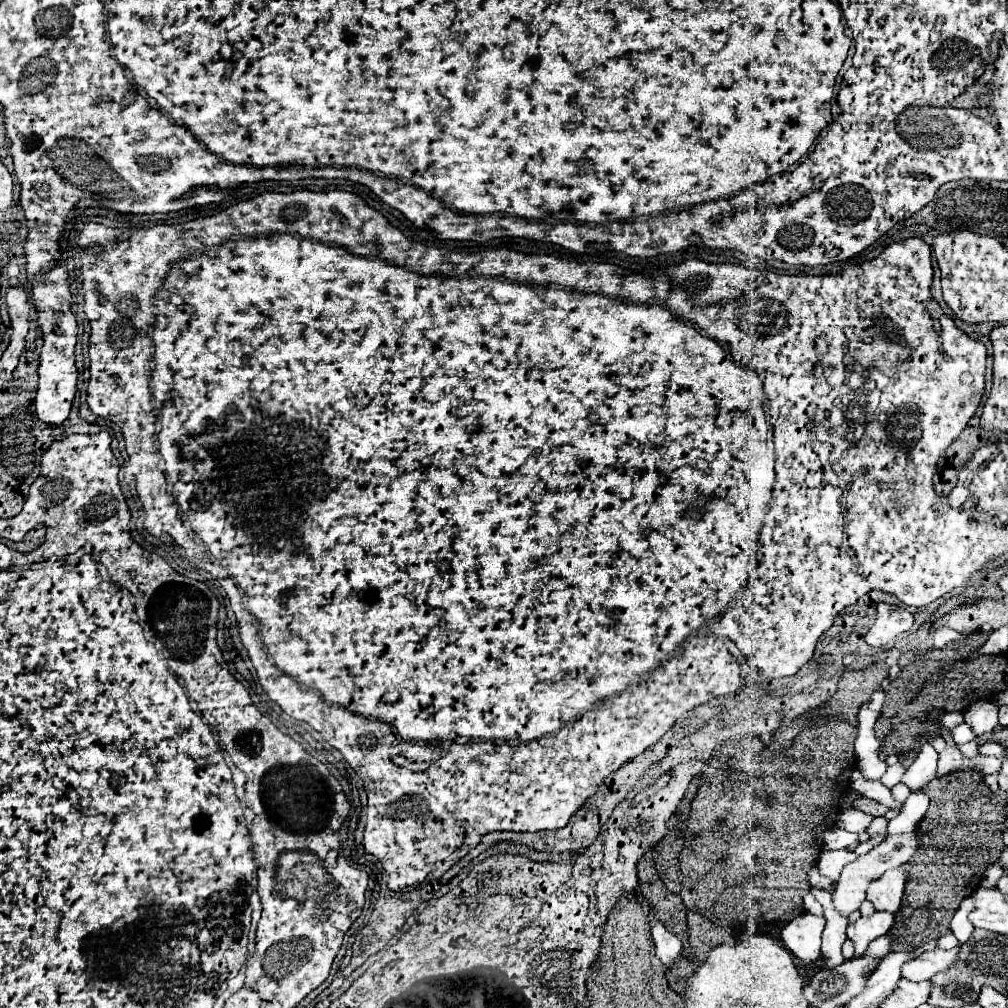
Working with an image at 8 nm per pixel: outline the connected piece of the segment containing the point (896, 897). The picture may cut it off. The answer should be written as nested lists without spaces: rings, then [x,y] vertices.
[[[892,868],[892,870],[884,872],[880,878],[870,882],[870,886],[866,890],[866,900],[870,900],[876,910],[888,910],[888,912],[896,914],[900,910],[904,882],[906,882],[904,870]]]

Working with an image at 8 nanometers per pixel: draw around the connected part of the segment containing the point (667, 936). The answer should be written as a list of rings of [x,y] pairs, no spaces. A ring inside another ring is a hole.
[[[652,922],[652,938],[656,946],[656,956],[662,960],[664,966],[672,966],[680,956],[676,952],[676,936],[668,932],[662,922]]]

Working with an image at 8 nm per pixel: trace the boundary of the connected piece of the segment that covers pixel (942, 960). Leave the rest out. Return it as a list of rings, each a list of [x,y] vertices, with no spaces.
[[[958,948],[952,950],[930,950],[920,954],[918,958],[906,962],[902,966],[902,976],[910,982],[922,982],[922,980],[930,980],[930,976],[934,976],[940,970],[946,970],[950,964],[954,964],[958,956]]]

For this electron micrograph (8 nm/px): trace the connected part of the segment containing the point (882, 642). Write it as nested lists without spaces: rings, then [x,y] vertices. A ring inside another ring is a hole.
[[[878,604],[878,618],[866,634],[866,642],[874,648],[890,646],[900,634],[908,632],[914,624],[914,616],[900,606]]]

